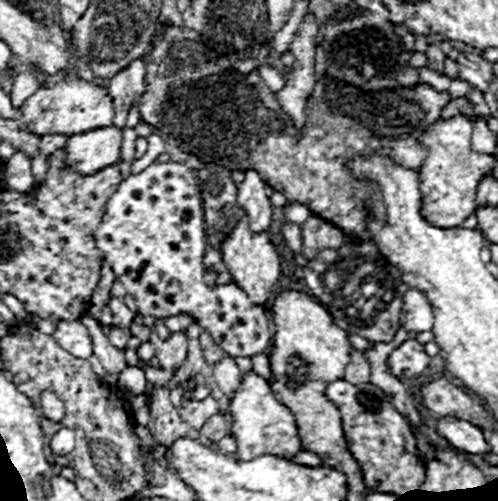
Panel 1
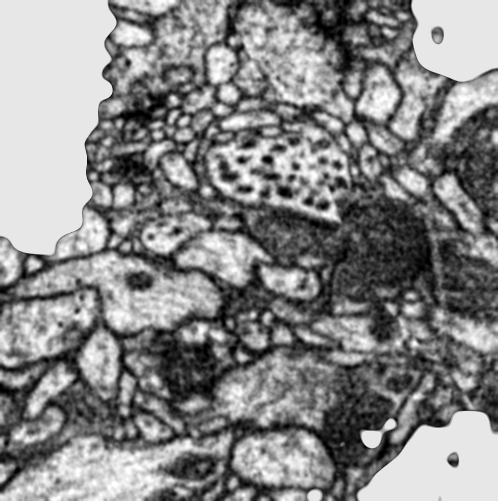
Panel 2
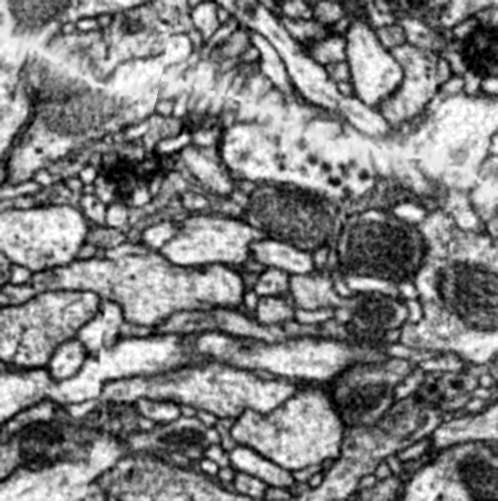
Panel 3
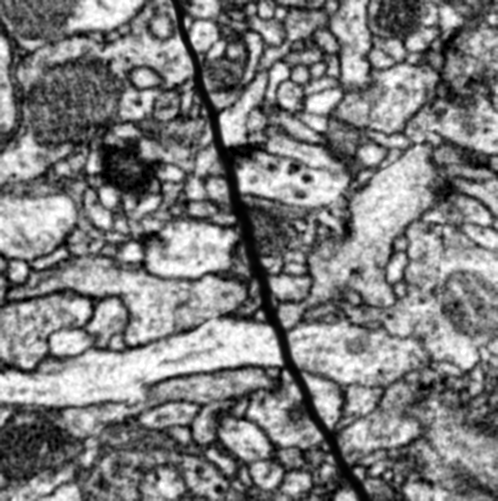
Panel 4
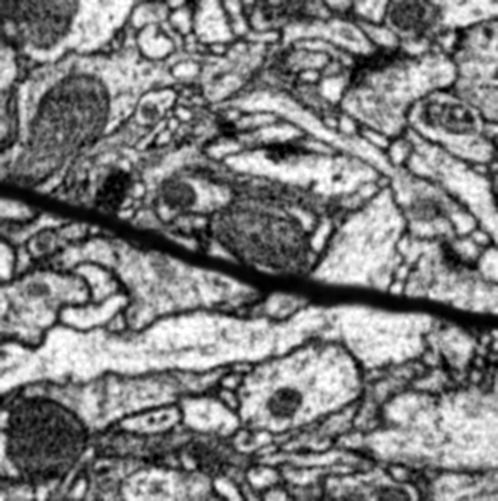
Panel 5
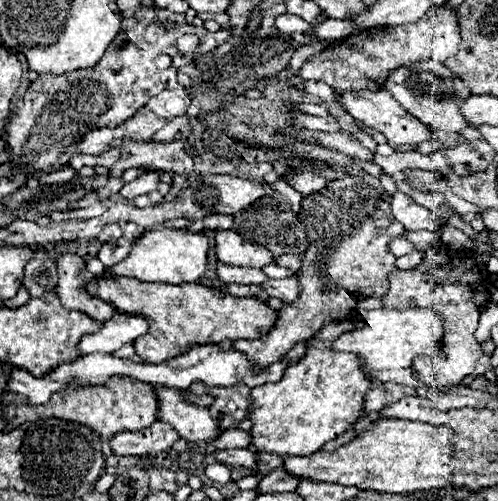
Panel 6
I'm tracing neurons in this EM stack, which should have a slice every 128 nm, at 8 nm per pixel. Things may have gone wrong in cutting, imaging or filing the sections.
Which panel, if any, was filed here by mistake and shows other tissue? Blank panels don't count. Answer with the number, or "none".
none

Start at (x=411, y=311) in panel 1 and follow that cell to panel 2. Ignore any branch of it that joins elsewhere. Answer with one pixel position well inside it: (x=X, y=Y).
(x=154, y=431)

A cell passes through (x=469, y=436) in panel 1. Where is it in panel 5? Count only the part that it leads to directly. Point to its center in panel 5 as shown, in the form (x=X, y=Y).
(x=78, y=317)

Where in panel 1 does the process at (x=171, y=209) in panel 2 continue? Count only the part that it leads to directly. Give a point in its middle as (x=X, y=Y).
(x=212, y=353)

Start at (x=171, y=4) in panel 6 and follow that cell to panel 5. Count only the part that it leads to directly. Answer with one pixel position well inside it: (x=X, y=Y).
(x=183, y=20)

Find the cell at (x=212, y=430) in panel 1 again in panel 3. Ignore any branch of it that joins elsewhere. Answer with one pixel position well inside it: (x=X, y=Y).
(x=93, y=207)

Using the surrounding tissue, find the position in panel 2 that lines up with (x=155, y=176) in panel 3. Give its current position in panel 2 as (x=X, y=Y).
(x=149, y=185)

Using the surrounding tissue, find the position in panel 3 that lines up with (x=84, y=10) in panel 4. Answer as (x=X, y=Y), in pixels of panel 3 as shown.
(x=77, y=9)

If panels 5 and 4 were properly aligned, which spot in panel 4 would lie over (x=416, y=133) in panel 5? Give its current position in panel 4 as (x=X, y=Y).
(x=401, y=136)

